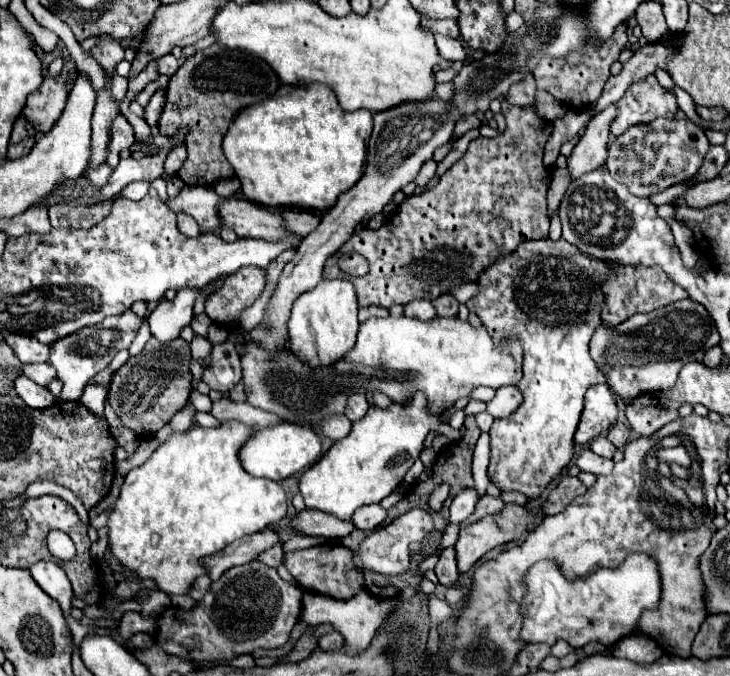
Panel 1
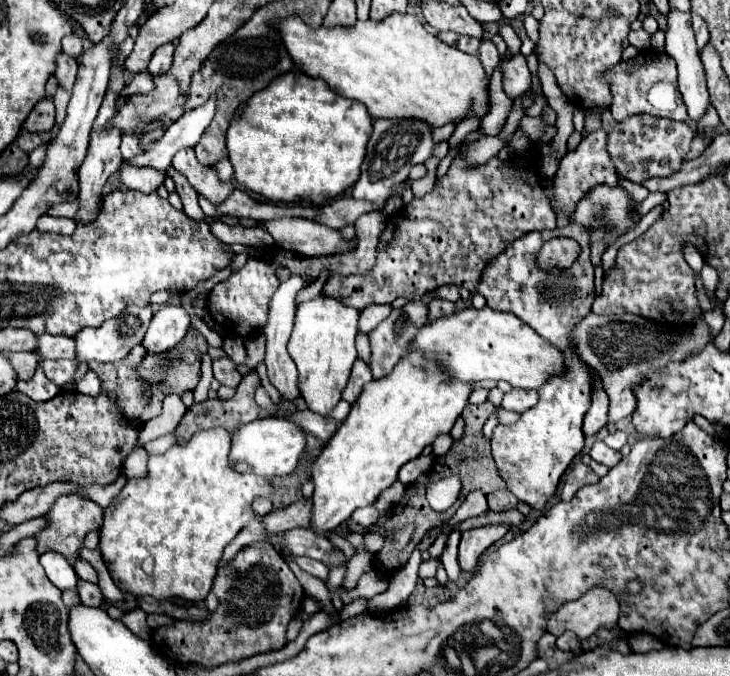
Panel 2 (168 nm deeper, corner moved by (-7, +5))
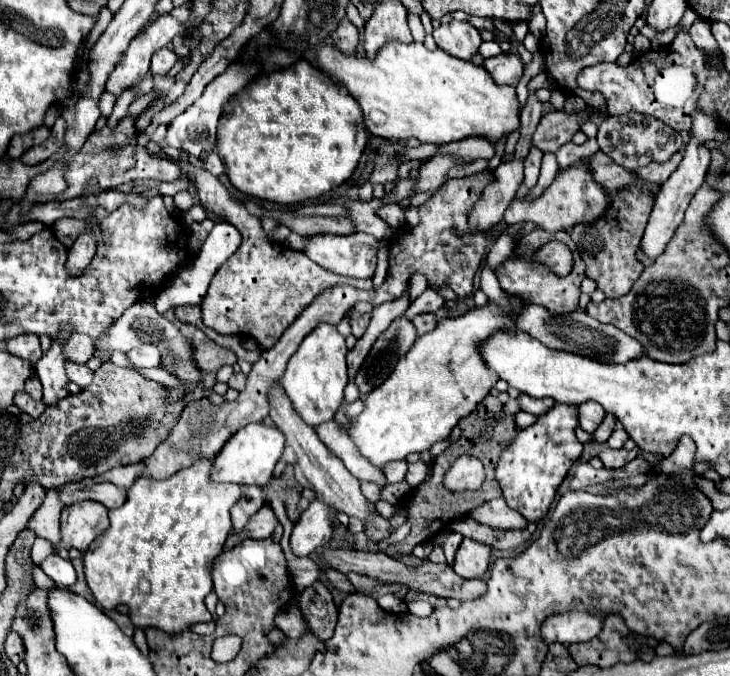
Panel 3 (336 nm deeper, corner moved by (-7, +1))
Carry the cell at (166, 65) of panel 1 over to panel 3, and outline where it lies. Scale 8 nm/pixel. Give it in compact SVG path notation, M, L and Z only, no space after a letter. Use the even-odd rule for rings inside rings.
M159 49L153 57L151 57L151 73L153 75L165 75L169 73L169 69L179 61L179 57L171 51L171 49Z

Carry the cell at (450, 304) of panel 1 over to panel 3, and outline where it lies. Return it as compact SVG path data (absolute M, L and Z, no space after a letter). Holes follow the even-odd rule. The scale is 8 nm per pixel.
M423 313L423 315L417 315L413 319L413 325L415 325L415 329L417 329L419 335L431 333L437 327L437 317L433 313Z

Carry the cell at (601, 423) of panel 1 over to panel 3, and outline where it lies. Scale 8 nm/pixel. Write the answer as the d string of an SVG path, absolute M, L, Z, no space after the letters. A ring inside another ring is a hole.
M585 401L579 405L579 425L587 433L595 433L605 417L605 409L597 401Z

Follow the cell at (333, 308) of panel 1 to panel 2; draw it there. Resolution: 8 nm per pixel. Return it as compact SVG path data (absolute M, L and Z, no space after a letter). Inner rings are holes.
M319 295L313 301L301 303L297 307L295 325L289 339L289 355L299 371L297 387L301 391L301 397L305 399L307 409L313 413L329 415L331 409L341 399L341 391L347 385L353 361L357 359L357 319L357 309L345 307L341 301L329 299L325 295Z

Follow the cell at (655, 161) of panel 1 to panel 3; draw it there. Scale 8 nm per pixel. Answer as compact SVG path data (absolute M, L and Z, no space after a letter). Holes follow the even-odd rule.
M625 113L619 117L607 117L597 133L599 147L605 155L609 155L617 165L625 167L627 171L637 171L637 167L645 167L645 163L663 163L683 147L683 137L671 129L669 125L661 123L659 119L645 117L641 113Z

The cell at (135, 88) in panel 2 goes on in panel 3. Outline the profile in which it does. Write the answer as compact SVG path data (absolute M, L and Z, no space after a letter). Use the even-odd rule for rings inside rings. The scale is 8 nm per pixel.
M109 92L103 93L99 100L99 109L103 116L109 117L111 115L116 100L117 98L113 94Z

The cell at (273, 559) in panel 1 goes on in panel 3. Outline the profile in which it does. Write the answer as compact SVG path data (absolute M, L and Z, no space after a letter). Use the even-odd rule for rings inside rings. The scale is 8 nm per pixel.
M327 569L327 571L325 571L325 577L327 577L327 581L329 581L335 589L339 589L339 591L345 591L345 593L353 593L353 591L355 591L355 587L351 585L351 581L349 581L343 573L339 573L339 571Z

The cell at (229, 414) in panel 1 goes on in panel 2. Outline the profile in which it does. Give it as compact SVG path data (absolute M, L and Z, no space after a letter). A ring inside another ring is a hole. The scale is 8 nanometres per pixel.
M309 409L293 413L289 419L291 419L293 423L297 423L299 427L305 427L307 433L311 433L311 435L323 439L323 441L329 441L329 439L335 435L335 431L337 431L335 419L321 417L321 415L317 415L317 413L311 413Z

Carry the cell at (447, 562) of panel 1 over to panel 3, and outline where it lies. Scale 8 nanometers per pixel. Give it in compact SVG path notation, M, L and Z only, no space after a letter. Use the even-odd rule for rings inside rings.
M453 531L449 533L441 533L435 537L435 541L439 541L443 545L443 551L445 551L445 557L447 557L447 565L453 565L453 559L455 559L455 553L457 553L457 547L461 543L463 535L457 535Z

